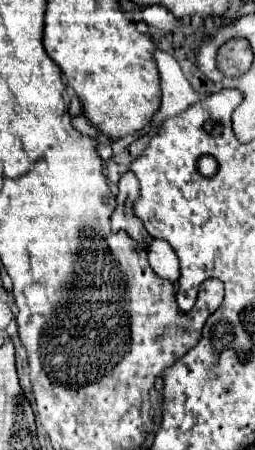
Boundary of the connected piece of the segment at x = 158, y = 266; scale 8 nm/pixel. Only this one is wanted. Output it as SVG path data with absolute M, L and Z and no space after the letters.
M152 240L148 246L148 260L152 270L160 276L166 278L170 282L176 282L180 276L180 264L176 260L176 254L172 252L172 248L162 242L162 240Z

